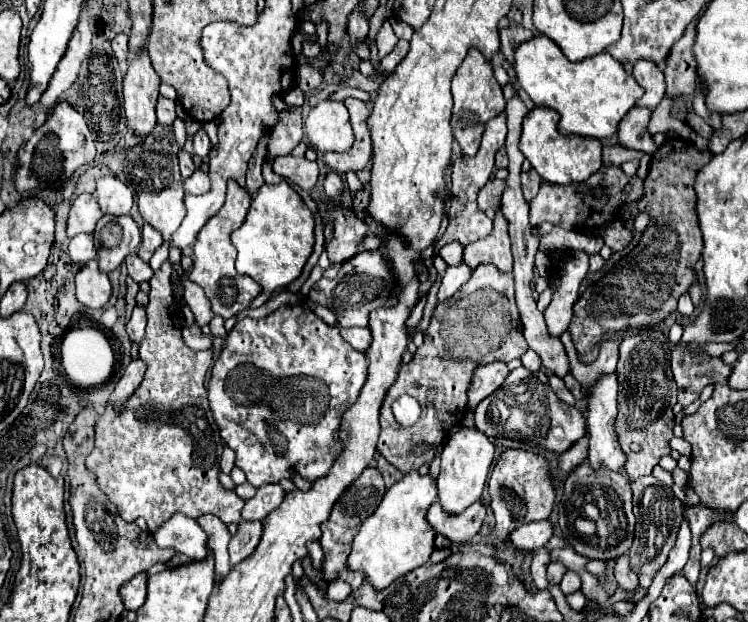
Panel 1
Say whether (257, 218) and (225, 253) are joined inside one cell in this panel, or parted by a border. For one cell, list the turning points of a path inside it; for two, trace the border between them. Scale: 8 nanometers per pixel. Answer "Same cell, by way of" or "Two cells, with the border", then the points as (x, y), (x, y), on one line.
Two cells, with the border (248, 308), (249, 304), (261, 294), (262, 286), (250, 276), (240, 275), (237, 272), (237, 249), (231, 242), (231, 236), (245, 222), (253, 197)

